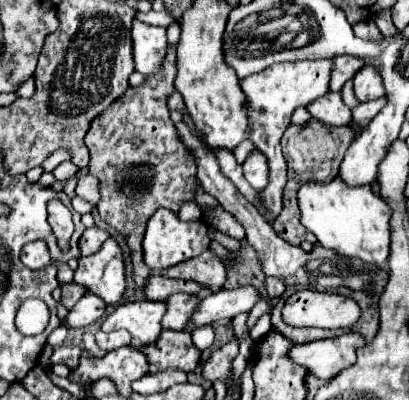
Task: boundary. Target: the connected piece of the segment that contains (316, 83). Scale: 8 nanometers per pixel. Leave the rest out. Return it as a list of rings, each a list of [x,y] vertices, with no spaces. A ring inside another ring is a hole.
[[[331,59],[325,61],[299,61],[299,63],[281,63],[275,67],[269,67],[267,71],[249,75],[241,79],[241,89],[245,91],[247,99],[251,101],[251,141],[257,143],[255,147],[267,157],[269,165],[269,183],[259,193],[263,209],[271,217],[277,217],[281,211],[281,199],[283,189],[287,185],[287,161],[281,151],[281,137],[283,131],[291,123],[291,115],[297,107],[309,105],[311,101],[319,99],[329,91],[329,73],[331,73]]]

